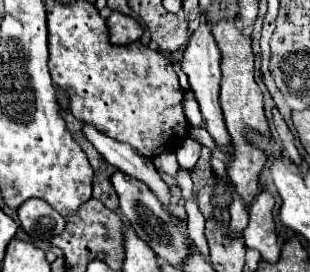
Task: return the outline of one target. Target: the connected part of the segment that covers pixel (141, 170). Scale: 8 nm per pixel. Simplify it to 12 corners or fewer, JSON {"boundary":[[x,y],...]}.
{"boundary":[[91,125],[83,133],[119,171],[149,185],[169,209],[169,185],[151,159]]}

